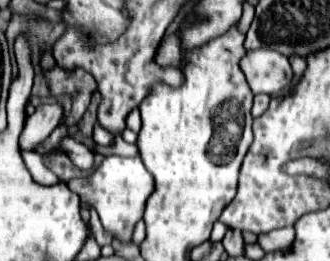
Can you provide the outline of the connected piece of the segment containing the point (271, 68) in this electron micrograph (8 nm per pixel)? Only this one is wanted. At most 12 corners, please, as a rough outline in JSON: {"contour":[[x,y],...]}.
{"contour":[[248,50],[240,68],[254,94],[276,96],[292,84],[286,56]]}

